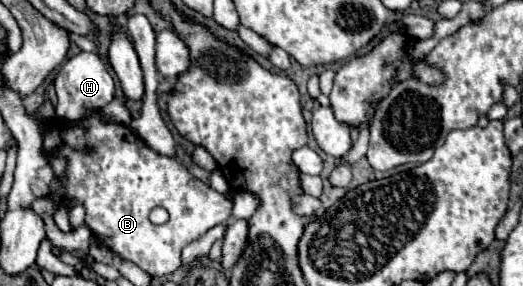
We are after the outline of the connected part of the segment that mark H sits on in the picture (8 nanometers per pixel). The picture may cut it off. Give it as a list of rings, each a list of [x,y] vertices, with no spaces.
[[[79,52],[77,56],[69,58],[59,74],[55,76],[55,90],[59,96],[59,104],[55,108],[55,116],[63,120],[65,124],[77,124],[81,122],[89,112],[95,112],[111,102],[115,98],[115,80],[101,62],[99,54],[95,52]]]

